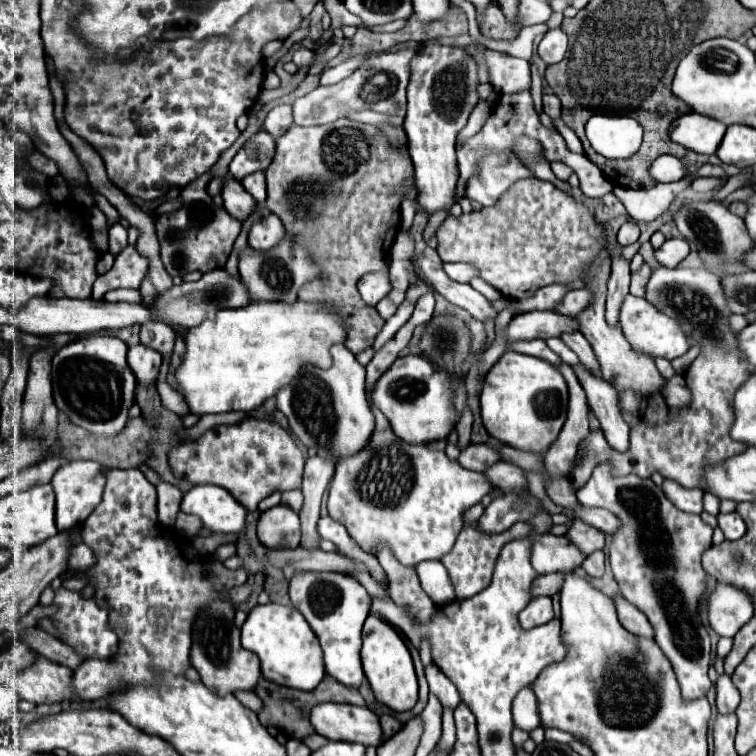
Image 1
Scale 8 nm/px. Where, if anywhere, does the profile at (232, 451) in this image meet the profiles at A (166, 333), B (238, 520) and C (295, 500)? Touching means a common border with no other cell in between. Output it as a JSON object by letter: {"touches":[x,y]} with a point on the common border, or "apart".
{"A":"apart","B":{"touches":[226,490]},"C":{"touches":[292,489]}}

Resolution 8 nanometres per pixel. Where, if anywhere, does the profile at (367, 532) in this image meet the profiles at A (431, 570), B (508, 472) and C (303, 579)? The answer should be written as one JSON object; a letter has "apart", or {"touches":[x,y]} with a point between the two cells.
{"A":{"touches":[427,559]},"B":{"touches":[487,479]},"C":"apart"}

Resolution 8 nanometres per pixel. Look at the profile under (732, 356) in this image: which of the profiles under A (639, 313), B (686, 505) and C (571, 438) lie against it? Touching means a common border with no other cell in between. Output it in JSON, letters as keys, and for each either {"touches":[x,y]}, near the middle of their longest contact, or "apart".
{"A":{"touches":[670,317]},"B":{"touches":[681,484]},"C":{"touches":[571,465]}}

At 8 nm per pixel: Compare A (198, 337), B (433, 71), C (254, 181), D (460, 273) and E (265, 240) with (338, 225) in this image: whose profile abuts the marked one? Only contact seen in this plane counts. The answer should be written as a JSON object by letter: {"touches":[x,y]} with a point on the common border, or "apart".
{"A":{"touches":[330,310]},"B":{"touches":[411,163]},"C":{"touches":[265,188]},"D":"apart","E":{"touches":[280,219]}}

